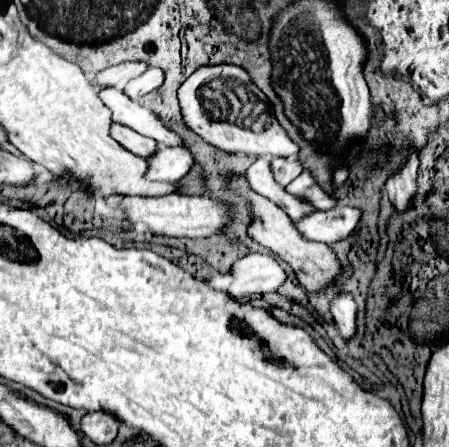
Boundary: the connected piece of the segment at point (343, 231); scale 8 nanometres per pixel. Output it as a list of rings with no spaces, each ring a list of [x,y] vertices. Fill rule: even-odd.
[[[336,205],[330,211],[314,211],[312,215],[304,215],[304,219],[296,221],[296,229],[306,239],[318,243],[336,243],[350,237],[358,225],[360,209]]]

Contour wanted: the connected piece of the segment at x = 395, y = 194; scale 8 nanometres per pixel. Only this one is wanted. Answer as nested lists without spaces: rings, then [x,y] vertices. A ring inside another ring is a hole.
[[[410,151],[406,161],[386,179],[388,197],[398,211],[404,211],[416,193],[416,171],[418,171],[418,157],[416,153]]]

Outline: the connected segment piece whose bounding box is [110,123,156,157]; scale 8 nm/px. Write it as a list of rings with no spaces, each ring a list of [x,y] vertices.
[[[112,123],[110,127],[110,135],[112,139],[116,139],[126,151],[132,151],[134,155],[140,155],[140,157],[150,157],[156,149],[156,141],[154,139],[148,139],[136,131],[132,131],[130,127],[124,127],[120,123]]]

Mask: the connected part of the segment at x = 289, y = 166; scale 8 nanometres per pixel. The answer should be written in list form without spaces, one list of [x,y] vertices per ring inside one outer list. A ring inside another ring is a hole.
[[[272,159],[272,175],[276,175],[278,183],[288,185],[292,179],[296,179],[302,173],[302,165],[296,159]]]

